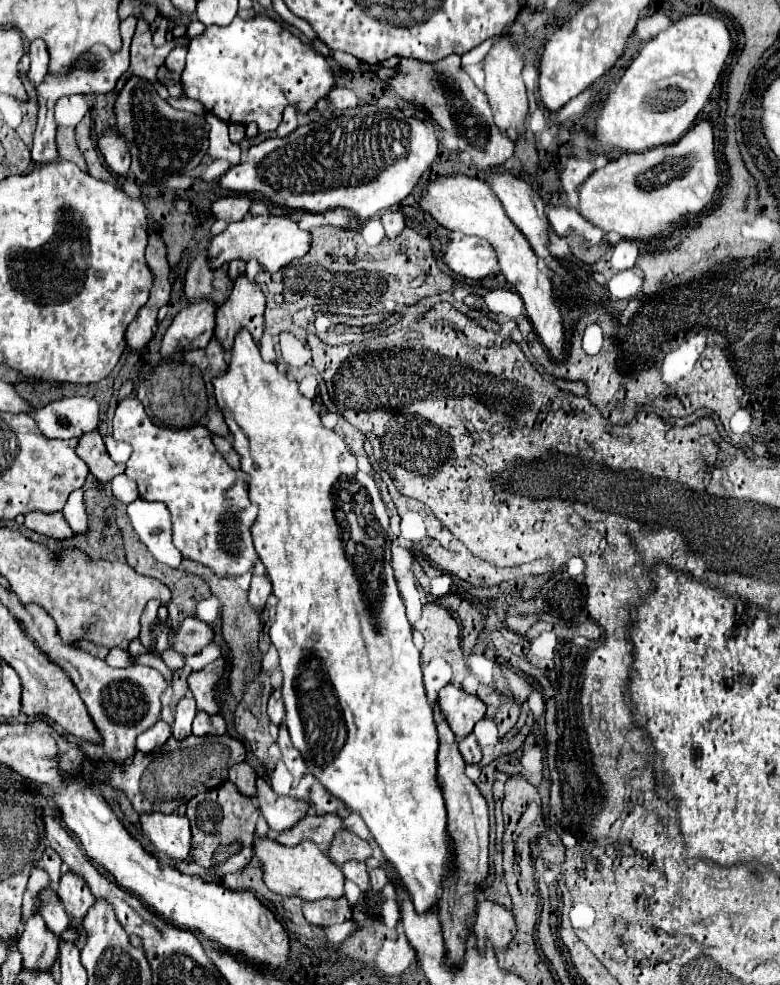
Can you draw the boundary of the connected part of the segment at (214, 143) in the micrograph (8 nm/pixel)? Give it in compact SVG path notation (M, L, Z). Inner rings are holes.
M210 112L205 114L205 120L209 126L212 126L208 154L212 158L224 158L230 164L238 164L240 162L240 148L230 140L228 123L210 114Z

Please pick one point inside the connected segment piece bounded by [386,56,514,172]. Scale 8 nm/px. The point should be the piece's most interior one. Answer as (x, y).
(443, 89)

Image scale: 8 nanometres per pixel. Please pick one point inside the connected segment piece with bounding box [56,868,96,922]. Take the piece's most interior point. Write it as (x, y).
(73, 892)

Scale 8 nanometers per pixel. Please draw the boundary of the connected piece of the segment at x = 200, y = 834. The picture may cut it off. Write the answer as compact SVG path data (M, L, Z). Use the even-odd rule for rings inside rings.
M230 780L218 788L196 794L188 802L186 816L192 826L192 862L202 868L214 868L216 876L238 872L250 864L254 856L254 824L258 820L258 808L252 798L240 794Z

